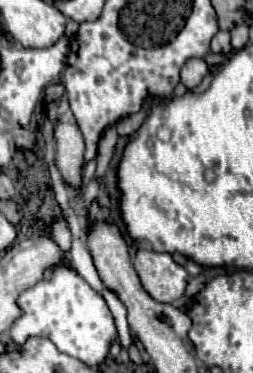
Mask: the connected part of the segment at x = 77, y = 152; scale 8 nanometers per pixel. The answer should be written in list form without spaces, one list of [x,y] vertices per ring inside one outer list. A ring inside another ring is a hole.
[[[63,123],[55,129],[55,139],[57,139],[57,165],[65,175],[65,181],[71,183],[73,187],[79,187],[85,153],[83,135],[79,133],[77,125]]]

